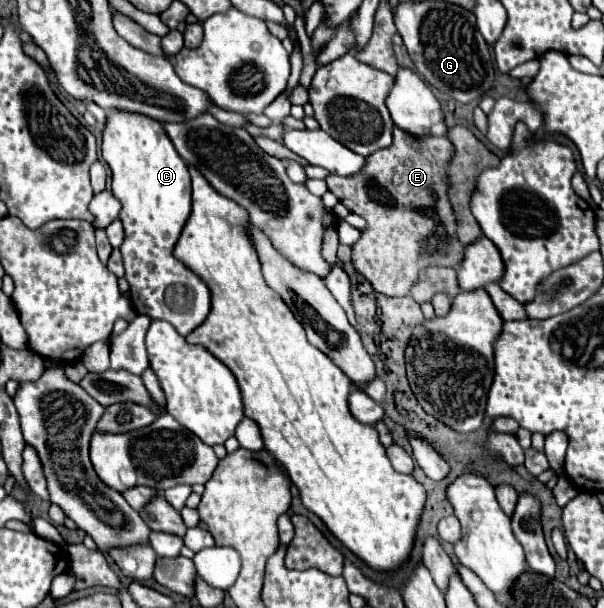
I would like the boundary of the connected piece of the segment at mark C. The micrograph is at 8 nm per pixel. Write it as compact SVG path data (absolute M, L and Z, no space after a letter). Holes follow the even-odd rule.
M119 110L107 112L101 154L113 172L111 194L121 202L119 220L125 228L125 240L119 250L125 264L125 280L131 286L131 306L135 314L165 320L181 336L187 336L205 322L211 310L207 284L173 256L173 246L191 216L191 178L187 164L175 152L161 122ZM169 288L177 292L167 300Z

